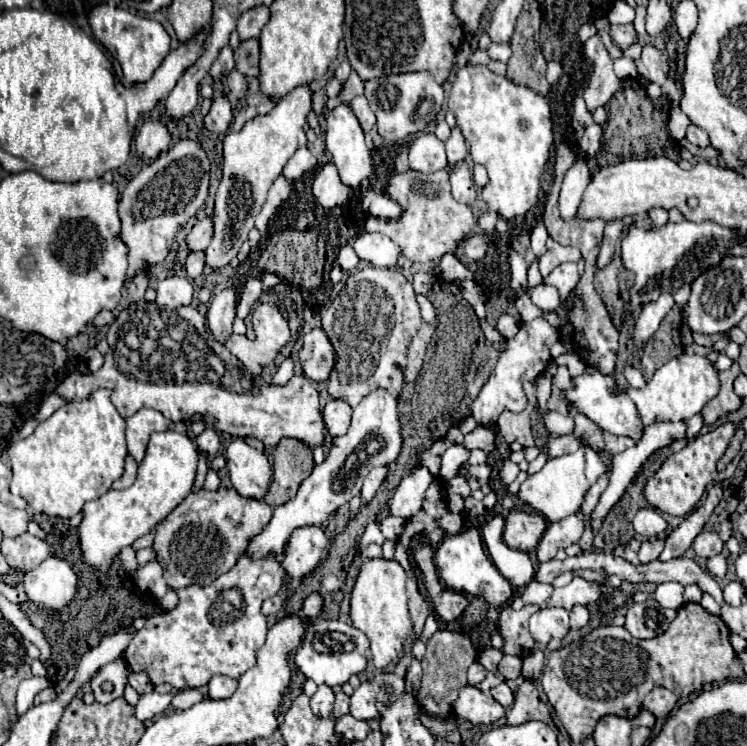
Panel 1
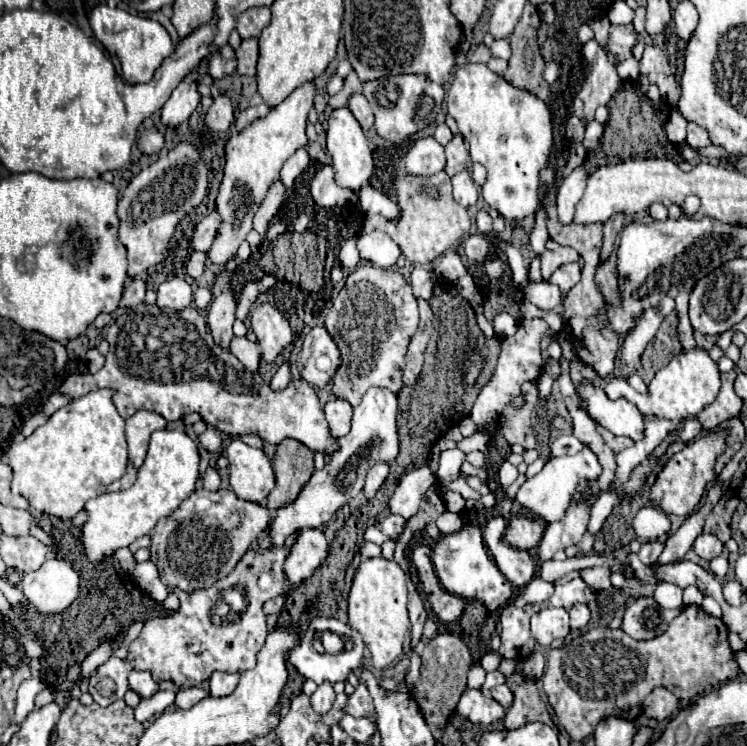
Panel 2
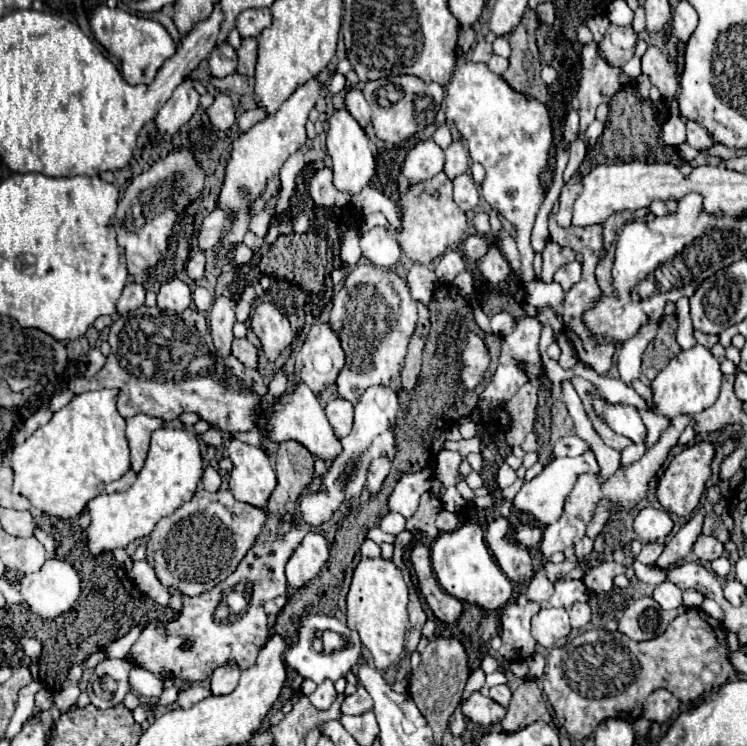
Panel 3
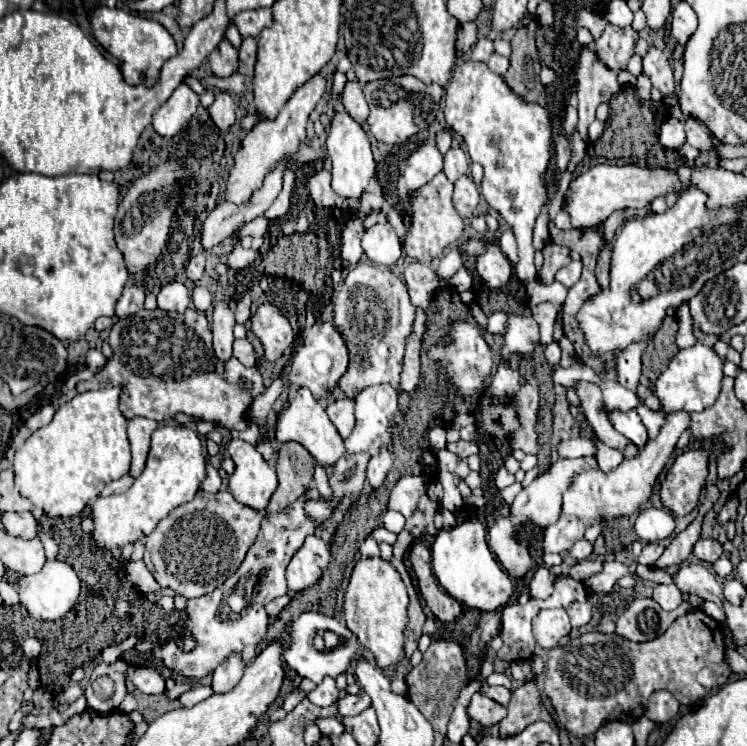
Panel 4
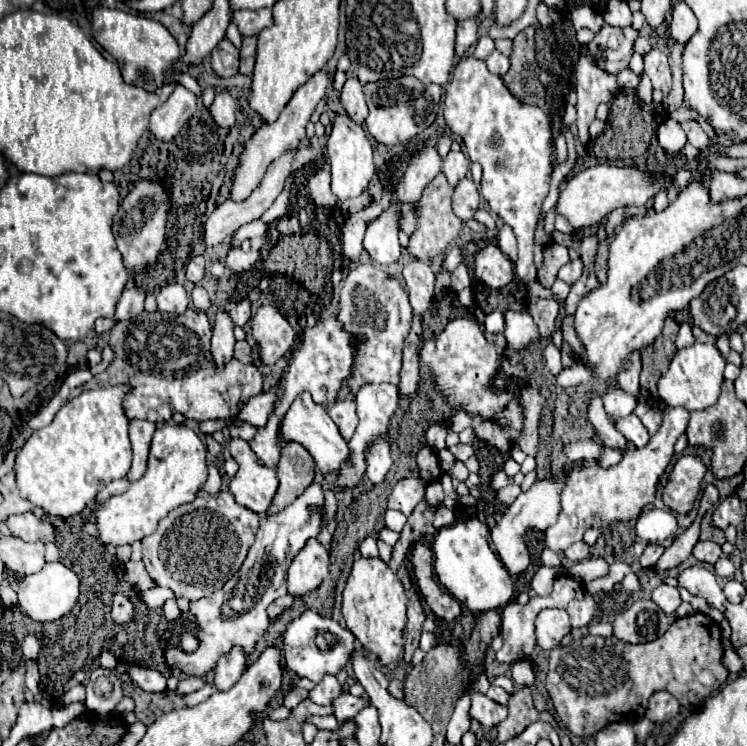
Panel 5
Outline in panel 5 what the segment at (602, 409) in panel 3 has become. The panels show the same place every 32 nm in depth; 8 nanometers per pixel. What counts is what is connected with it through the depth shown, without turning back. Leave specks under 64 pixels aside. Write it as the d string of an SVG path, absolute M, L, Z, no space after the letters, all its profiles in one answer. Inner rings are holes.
M628 414L626 418L618 418L614 422L614 426L618 428L618 432L622 432L626 436L628 442L632 442L636 448L642 448L650 442L650 434L644 428L644 424L640 422L640 418L636 414Z

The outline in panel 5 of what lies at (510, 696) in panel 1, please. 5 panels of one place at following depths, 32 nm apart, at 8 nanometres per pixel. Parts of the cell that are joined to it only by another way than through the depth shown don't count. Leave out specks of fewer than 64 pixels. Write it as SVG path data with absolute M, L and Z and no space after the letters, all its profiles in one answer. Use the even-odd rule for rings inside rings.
M490 686L490 690L486 692L486 696L488 698L492 698L494 702L498 702L498 704L508 704L508 698L510 698L510 694L504 690L504 688L500 688L500 686Z

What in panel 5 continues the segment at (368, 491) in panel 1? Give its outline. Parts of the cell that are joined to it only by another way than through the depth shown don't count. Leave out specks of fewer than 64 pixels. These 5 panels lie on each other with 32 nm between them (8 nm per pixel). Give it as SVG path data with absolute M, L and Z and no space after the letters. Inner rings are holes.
M376 440L372 446L370 446L370 452L368 452L368 468L366 468L366 476L368 480L376 486L384 480L386 472L390 470L392 466L392 458L390 458L390 444L386 440Z

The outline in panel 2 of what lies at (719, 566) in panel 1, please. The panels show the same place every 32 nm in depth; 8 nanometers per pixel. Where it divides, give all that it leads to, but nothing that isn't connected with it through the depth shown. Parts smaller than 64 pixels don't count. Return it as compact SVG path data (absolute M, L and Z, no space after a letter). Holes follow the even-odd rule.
M716 556L710 560L710 570L718 576L718 578L724 578L726 572L728 572L728 560L724 556Z

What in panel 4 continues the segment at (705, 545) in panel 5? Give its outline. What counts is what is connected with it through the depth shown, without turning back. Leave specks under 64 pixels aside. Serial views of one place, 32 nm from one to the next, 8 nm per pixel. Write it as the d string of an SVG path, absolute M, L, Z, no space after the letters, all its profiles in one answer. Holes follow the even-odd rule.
M700 538L700 540L694 544L694 556L696 556L698 560L714 562L714 560L718 560L722 554L724 554L722 544L716 542L716 540L712 540L712 538Z

